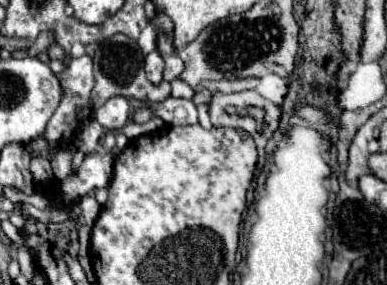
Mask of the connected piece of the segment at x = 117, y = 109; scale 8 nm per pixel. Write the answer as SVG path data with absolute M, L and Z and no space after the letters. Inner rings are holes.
M122 95L108 99L102 107L96 109L94 119L104 129L122 129L130 117L130 101Z

